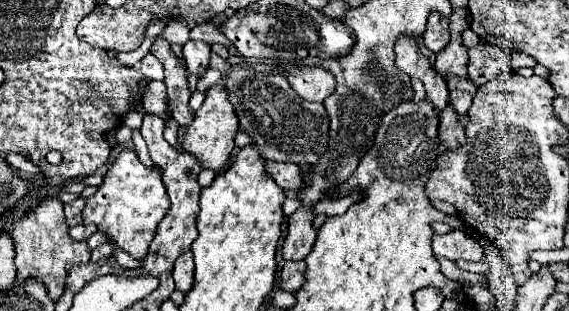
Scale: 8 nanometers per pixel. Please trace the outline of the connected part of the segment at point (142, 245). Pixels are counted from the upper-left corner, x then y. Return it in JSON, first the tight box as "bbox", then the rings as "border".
{"bbox":[83,149,169,259],"border":[[[123,149],[117,157],[117,161],[111,165],[111,169],[107,171],[105,175],[105,181],[99,185],[99,191],[87,199],[87,205],[83,209],[83,223],[93,223],[97,225],[97,229],[101,233],[105,233],[105,239],[115,243],[119,249],[123,249],[125,253],[129,253],[133,259],[143,259],[147,255],[147,249],[149,249],[149,243],[153,241],[155,237],[155,231],[157,231],[157,223],[165,217],[169,209],[169,197],[167,197],[167,191],[163,187],[163,181],[161,181],[161,169],[157,167],[145,167],[139,159],[137,159],[137,153],[131,151],[131,149]]]}

